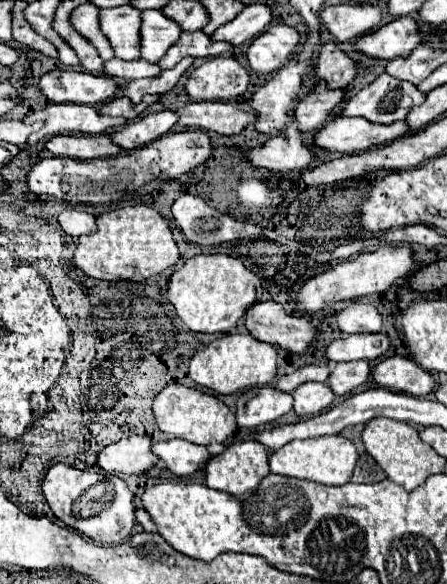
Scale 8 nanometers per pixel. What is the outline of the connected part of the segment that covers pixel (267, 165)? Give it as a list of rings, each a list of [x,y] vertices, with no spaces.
[[[296,123],[288,125],[286,131],[278,133],[276,137],[268,137],[266,143],[248,149],[242,155],[250,165],[270,171],[304,171],[316,161],[312,151],[300,143],[300,131]]]

